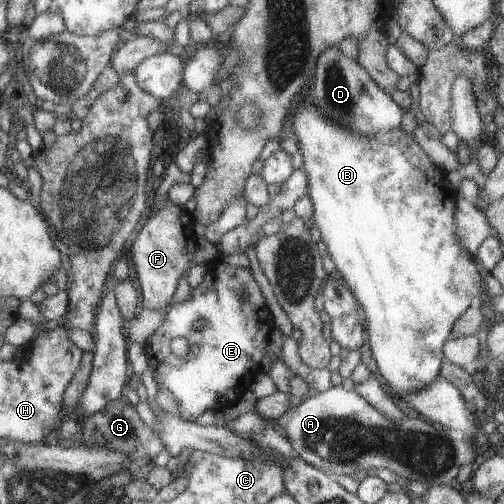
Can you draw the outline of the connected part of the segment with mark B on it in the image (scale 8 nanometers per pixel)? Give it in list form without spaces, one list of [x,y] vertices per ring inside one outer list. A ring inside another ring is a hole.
[[[307,102],[297,116],[291,122],[291,130],[297,137],[298,150],[303,158],[301,168],[305,169],[309,176],[309,193],[313,200],[313,226],[320,232],[320,238],[326,245],[334,264],[336,271],[342,275],[345,282],[357,294],[357,300],[361,302],[360,308],[365,311],[366,323],[369,324],[369,346],[375,361],[377,362],[378,371],[385,378],[387,385],[397,392],[404,399],[407,394],[421,392],[429,388],[435,380],[441,376],[441,368],[445,362],[444,348],[445,344],[452,338],[453,326],[455,326],[460,316],[468,310],[472,304],[475,304],[473,298],[481,300],[481,292],[485,294],[485,279],[481,265],[477,262],[475,255],[469,254],[461,246],[461,238],[457,234],[457,188],[451,185],[447,179],[447,172],[439,168],[425,152],[425,148],[417,142],[414,133],[405,132],[401,126],[393,130],[380,131],[373,136],[359,136],[355,132],[347,132],[341,128],[341,124],[335,124],[333,120],[327,120],[327,116],[321,112],[317,104]]]

